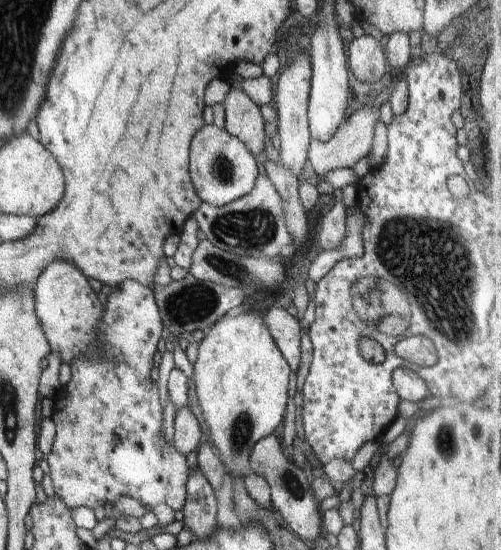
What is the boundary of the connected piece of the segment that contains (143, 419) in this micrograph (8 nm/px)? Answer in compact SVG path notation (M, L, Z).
M127 279L127 281L123 281L121 285L117 285L117 287L114 287L111 289L111 293L107 296L107 305L105 305L103 310L103 319L101 319L101 337L103 337L103 349L99 349L99 345L97 345L97 351L99 351L99 355L97 357L93 357L93 359L73 359L71 361L70 369L71 369L71 375L72 378L69 381L67 385L64 386L61 391L57 392L57 395L54 397L54 412L51 415L51 419L55 422L56 425L56 436L54 438L54 444L53 449L51 449L51 452L49 455L47 455L45 458L47 459L47 462L50 467L50 476L53 483L53 488L55 490L55 495L69 507L69 509L75 509L80 507L87 507L87 509L91 509L91 511L95 511L95 508L98 506L105 506L108 509L113 505L113 501L116 501L120 497L127 496L131 499L135 499L141 503L141 505L144 505L145 507L152 507L157 504L165 504L169 505L173 511L181 510L181 508L185 505L186 501L186 483L188 480L188 473L189 473L189 467L187 467L187 459L185 455L181 455L173 445L169 445L167 441L164 439L164 430L163 430L163 407L161 407L161 401L159 401L159 389L157 388L157 384L151 380L151 369L153 369L153 355L155 355L156 350L158 349L158 345L162 343L161 341L161 333L163 333L163 323L161 323L161 314L159 311L159 308L157 307L157 303L155 303L155 296L153 295L153 289L150 287L145 287L142 283L137 283L136 281L131 281L130 279Z

